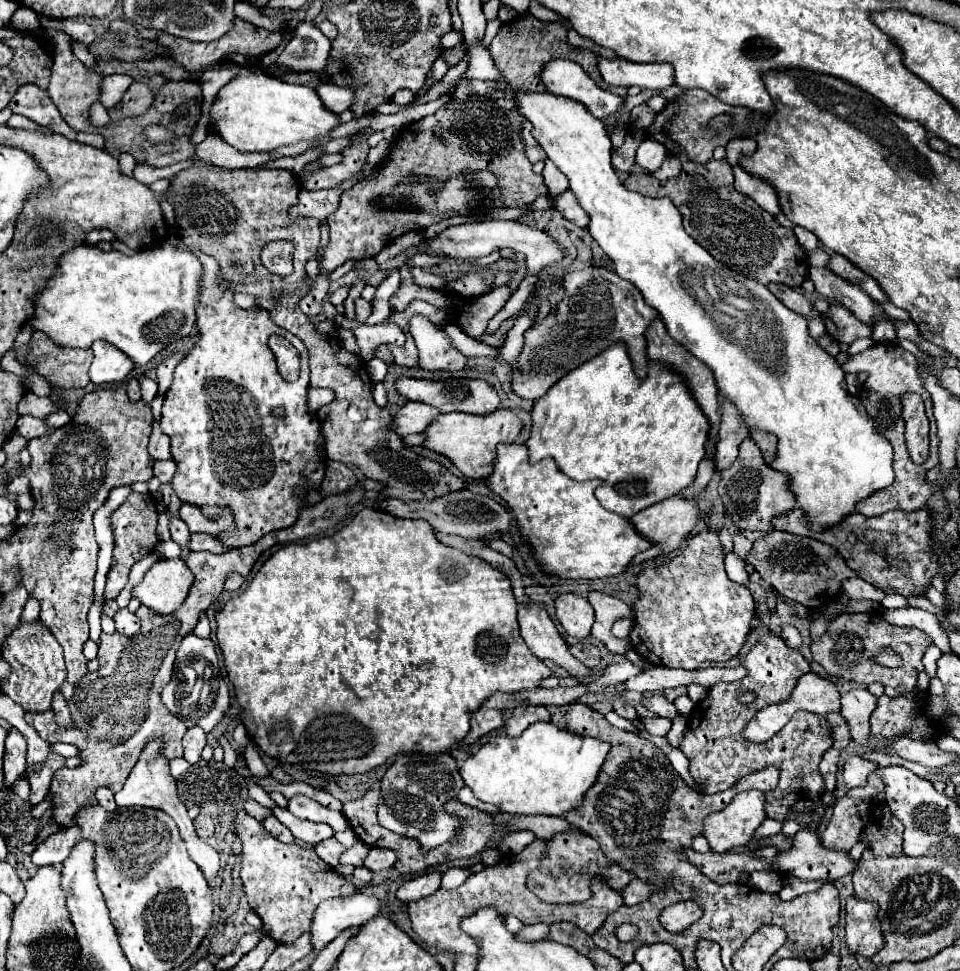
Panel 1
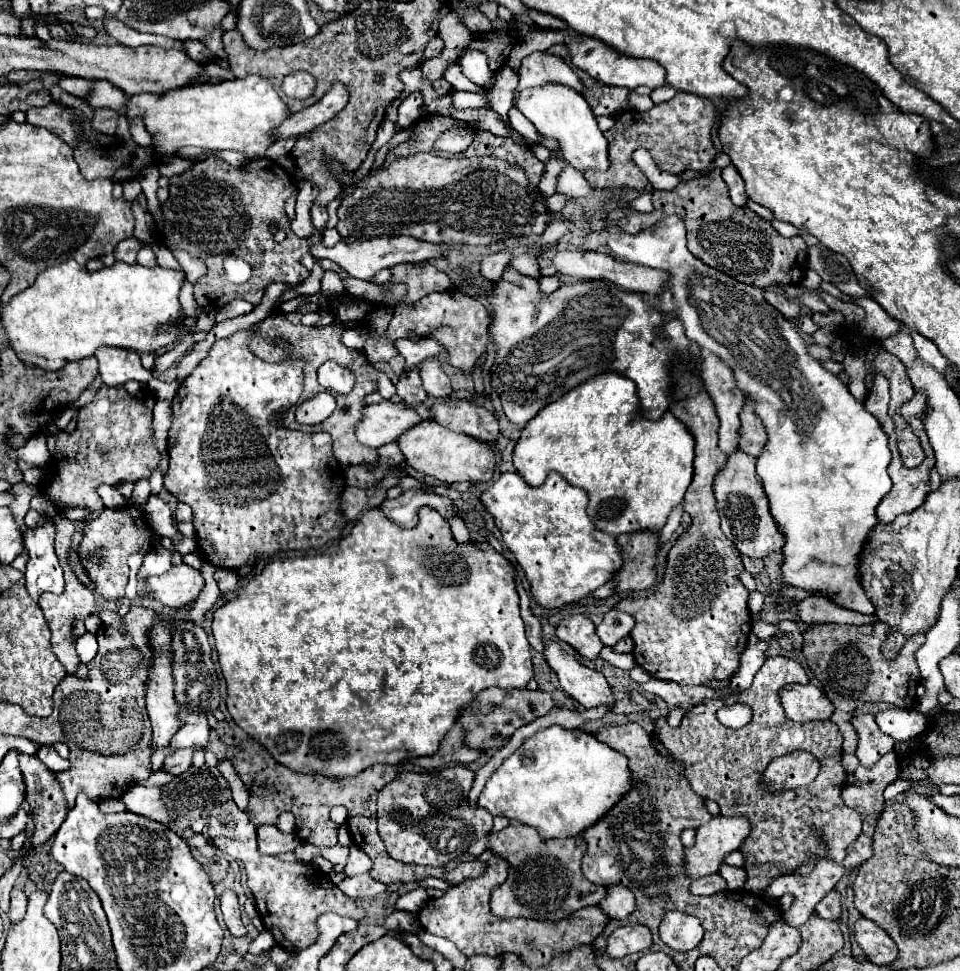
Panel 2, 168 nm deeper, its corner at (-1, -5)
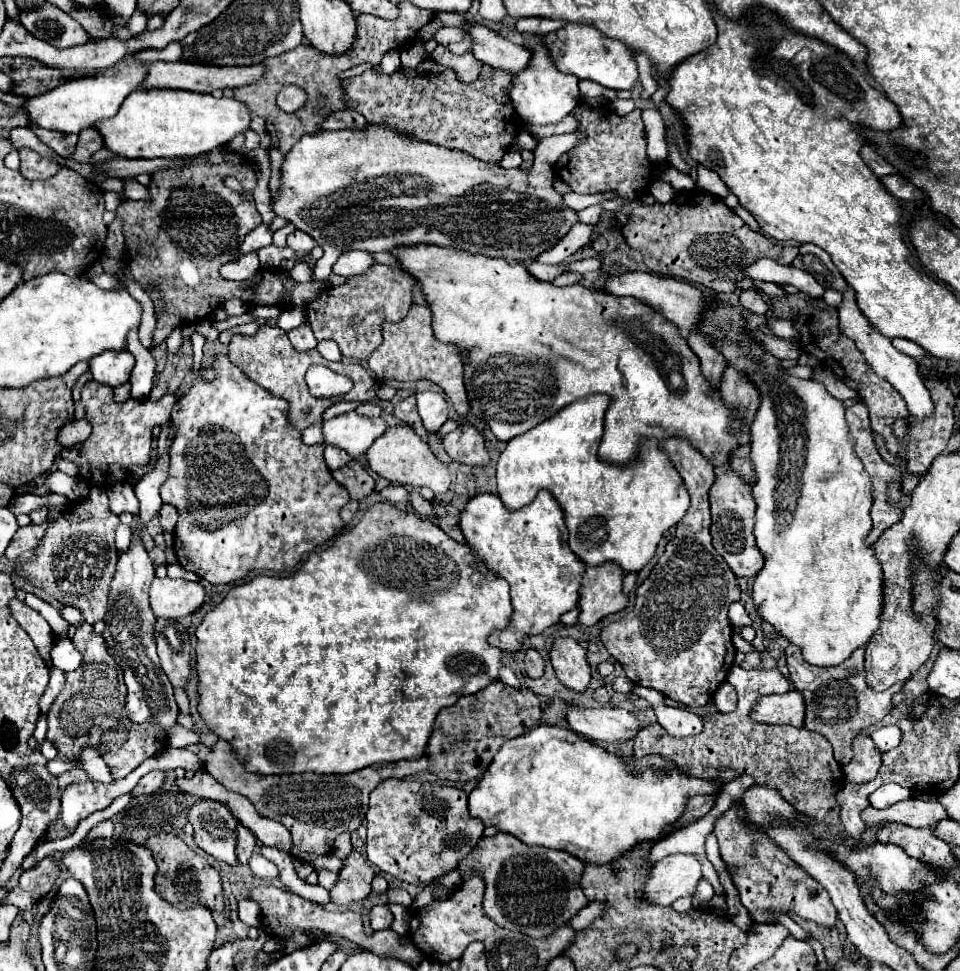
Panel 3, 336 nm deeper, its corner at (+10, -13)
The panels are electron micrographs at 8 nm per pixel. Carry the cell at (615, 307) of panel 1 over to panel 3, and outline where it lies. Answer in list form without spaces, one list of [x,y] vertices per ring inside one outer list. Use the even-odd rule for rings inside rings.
[[[401,246],[401,250],[391,250],[391,254],[399,260],[399,270],[405,270],[405,274],[409,274],[411,278],[415,278],[415,284],[421,288],[427,304],[431,306],[431,326],[433,326],[433,334],[439,342],[451,344],[457,350],[461,350],[461,354],[465,354],[465,370],[463,370],[463,380],[465,380],[465,388],[467,388],[467,396],[469,396],[469,404],[471,404],[471,412],[473,416],[481,418],[487,422],[487,426],[491,428],[491,432],[503,440],[509,442],[511,438],[525,434],[527,430],[535,428],[537,424],[545,422],[547,418],[551,418],[553,414],[557,414],[559,410],[563,410],[565,406],[569,406],[571,402],[591,396],[591,394],[607,394],[611,398],[611,404],[605,412],[605,434],[601,438],[599,444],[599,460],[605,460],[609,464],[621,464],[627,466],[631,462],[637,460],[639,454],[639,442],[643,438],[655,438],[655,440],[665,440],[665,438],[685,438],[689,440],[691,446],[695,446],[715,468],[729,468],[733,470],[737,476],[741,476],[741,480],[745,480],[747,484],[753,484],[753,464],[749,458],[749,450],[751,450],[751,442],[747,442],[747,446],[741,446],[735,438],[735,430],[733,430],[733,422],[735,422],[735,414],[733,408],[723,404],[723,398],[719,394],[717,388],[709,386],[709,382],[703,378],[701,374],[701,366],[699,366],[699,358],[691,352],[691,348],[687,346],[685,338],[679,334],[679,328],[673,326],[667,318],[663,318],[661,314],[657,314],[653,308],[645,306],[643,302],[635,300],[635,298],[619,298],[613,294],[603,294],[599,290],[587,288],[583,284],[573,284],[573,286],[553,286],[551,282],[543,282],[543,280],[535,280],[527,268],[519,262],[507,262],[503,258],[487,258],[487,256],[475,256],[475,254],[465,254],[463,250],[449,250],[443,246]]]

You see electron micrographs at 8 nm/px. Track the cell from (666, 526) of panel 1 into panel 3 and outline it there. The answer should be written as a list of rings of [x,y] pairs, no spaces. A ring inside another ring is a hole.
[[[613,562],[585,568],[579,590],[577,622],[581,626],[595,626],[601,618],[623,610],[629,598],[621,592],[621,584],[623,572]]]

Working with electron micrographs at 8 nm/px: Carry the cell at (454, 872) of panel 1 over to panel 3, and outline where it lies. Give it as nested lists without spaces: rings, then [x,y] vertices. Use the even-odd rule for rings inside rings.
[[[389,888],[387,890],[387,898],[389,898],[389,902],[395,902],[395,904],[403,904],[405,908],[409,908],[411,904],[413,904],[413,898],[405,892],[405,890],[399,890],[399,888]]]

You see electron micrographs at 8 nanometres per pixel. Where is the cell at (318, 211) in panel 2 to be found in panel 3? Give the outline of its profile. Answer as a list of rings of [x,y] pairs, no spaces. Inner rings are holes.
[[[291,223],[287,224],[285,227],[278,229],[273,234],[273,244],[281,248],[287,246],[286,237],[295,230],[295,226],[293,226]]]

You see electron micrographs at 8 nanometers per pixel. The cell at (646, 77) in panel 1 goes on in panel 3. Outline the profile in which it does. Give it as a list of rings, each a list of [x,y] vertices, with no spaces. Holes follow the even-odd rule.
[[[567,24],[561,30],[547,34],[545,44],[557,68],[565,74],[577,76],[579,80],[593,80],[611,90],[631,90],[637,82],[639,72],[633,60],[633,52],[623,42],[605,38],[605,34],[601,34],[599,30],[593,30],[593,26]]]

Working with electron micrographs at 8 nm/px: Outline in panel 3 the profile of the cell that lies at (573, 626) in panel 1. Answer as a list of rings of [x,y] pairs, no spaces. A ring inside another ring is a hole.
[[[559,638],[551,650],[551,664],[559,678],[559,682],[577,692],[583,694],[591,680],[591,668],[587,664],[585,650],[573,640],[573,638]]]

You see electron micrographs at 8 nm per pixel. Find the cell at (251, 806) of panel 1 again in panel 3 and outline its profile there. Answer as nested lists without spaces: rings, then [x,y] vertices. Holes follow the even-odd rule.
[[[219,740],[211,754],[205,760],[205,770],[227,790],[237,792],[253,806],[257,812],[265,818],[279,820],[293,836],[293,856],[305,862],[315,860],[317,856],[329,854],[333,850],[333,842],[341,832],[355,832],[367,814],[369,794],[373,788],[389,778],[403,780],[405,776],[417,774],[421,770],[427,770],[427,756],[413,760],[413,762],[397,762],[397,764],[373,764],[369,768],[345,774],[345,776],[323,776],[323,774],[283,774],[283,776],[261,776],[247,772],[241,762],[233,756],[233,750],[229,742]]]

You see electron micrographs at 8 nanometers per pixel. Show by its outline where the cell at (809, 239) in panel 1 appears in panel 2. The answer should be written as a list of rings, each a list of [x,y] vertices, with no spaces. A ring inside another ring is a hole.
[[[776,219],[771,221],[772,226],[776,229],[776,231],[784,236],[785,238],[791,238],[794,236],[800,236],[802,234],[802,230],[800,228],[796,228],[796,226],[792,226],[792,224],[788,224],[788,222],[782,222]]]

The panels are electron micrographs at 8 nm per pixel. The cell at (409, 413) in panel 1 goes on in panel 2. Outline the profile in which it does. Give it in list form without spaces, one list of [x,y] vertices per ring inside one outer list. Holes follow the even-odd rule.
[[[384,400],[380,404],[370,404],[364,408],[364,418],[356,426],[356,436],[362,444],[380,448],[400,438],[404,430],[416,426],[420,420],[420,414],[408,404]]]

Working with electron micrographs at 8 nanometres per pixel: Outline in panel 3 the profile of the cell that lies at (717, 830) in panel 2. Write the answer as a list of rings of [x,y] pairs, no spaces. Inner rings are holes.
[[[673,854],[657,862],[643,886],[645,900],[657,906],[671,906],[681,896],[693,896],[701,880],[701,864],[695,856]]]

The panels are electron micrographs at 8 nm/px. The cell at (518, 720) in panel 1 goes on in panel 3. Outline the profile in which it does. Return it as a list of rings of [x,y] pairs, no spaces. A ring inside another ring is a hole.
[[[491,682],[475,694],[461,696],[457,704],[443,708],[435,718],[435,728],[431,732],[427,752],[429,772],[441,780],[467,782],[479,778],[491,764],[497,750],[505,740],[517,738],[537,726],[541,718],[541,702],[527,688],[511,688],[503,682]],[[491,690],[501,690],[491,696]],[[447,738],[451,740],[447,752]]]

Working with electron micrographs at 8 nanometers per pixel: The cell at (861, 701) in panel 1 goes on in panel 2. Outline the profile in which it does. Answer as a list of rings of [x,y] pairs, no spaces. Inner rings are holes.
[[[854,714],[852,726],[858,732],[858,748],[856,756],[862,766],[872,766],[894,748],[894,738],[884,734],[874,722],[874,714]]]

